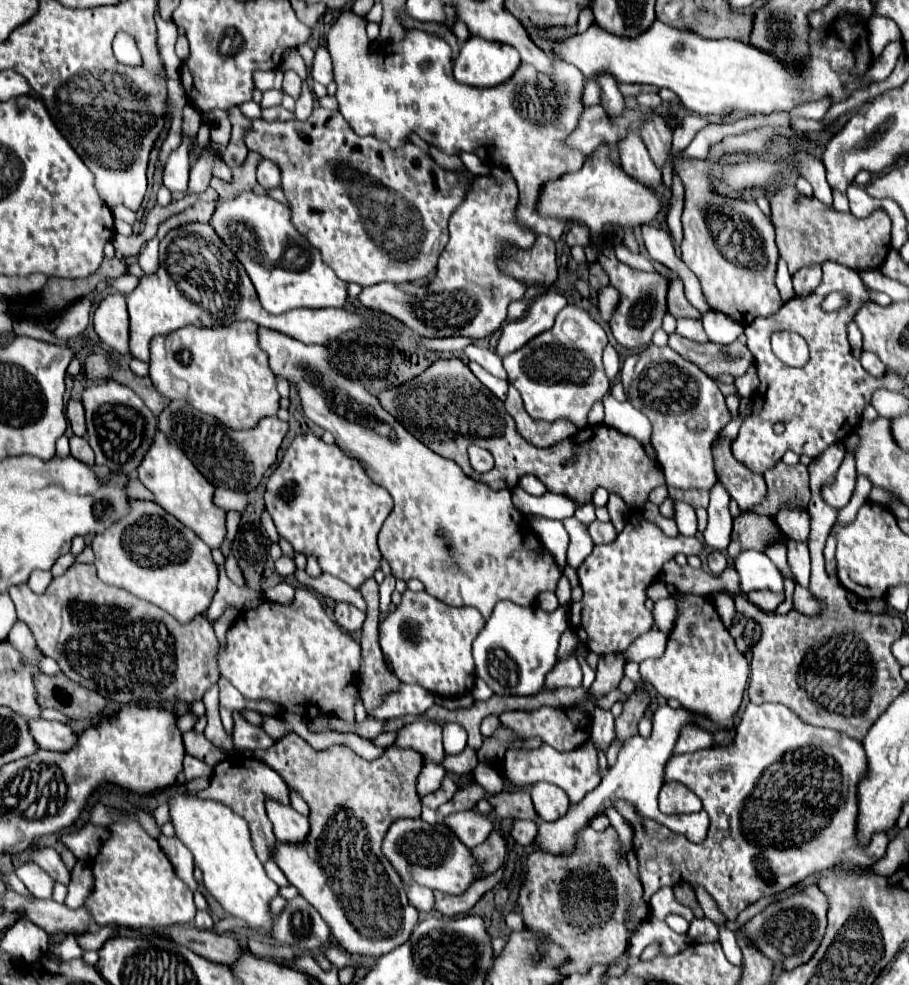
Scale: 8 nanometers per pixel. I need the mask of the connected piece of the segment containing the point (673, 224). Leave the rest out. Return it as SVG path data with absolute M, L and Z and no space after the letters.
M673 171L672 198L668 206L667 228L675 245L680 245L683 238L681 215L684 206L684 188L678 174Z

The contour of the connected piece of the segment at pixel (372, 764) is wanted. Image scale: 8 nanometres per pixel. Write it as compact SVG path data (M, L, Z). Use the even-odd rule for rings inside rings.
M288 732L270 748L252 750L252 756L274 768L310 806L310 842L306 842L306 846L278 844L278 858L274 858L274 862L286 874L288 882L298 888L300 896L322 914L340 948L352 956L378 958L380 954L402 946L418 922L418 910L408 902L396 870L382 856L380 844L394 820L420 816L422 804L414 790L414 778L422 768L422 754L412 748L390 746L380 758L364 760L348 746L330 746L318 752L306 744L304 738Z

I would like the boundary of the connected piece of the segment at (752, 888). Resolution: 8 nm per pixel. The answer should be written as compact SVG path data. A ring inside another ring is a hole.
M748 704L736 736L726 746L710 746L692 754L672 756L666 764L664 780L676 780L700 794L704 810L710 816L710 830L702 844L694 844L685 836L666 830L666 826L638 818L626 802L618 802L616 810L634 828L634 852L640 864L640 882L644 886L646 902L662 886L678 882L702 884L718 902L718 908L730 922L752 902L784 892L792 884L802 882L812 872L830 868L838 862L852 862L858 866L872 866L886 854L888 836L876 834L870 846L858 850L854 846L854 818L856 818L856 784L866 774L866 754L858 740L828 728L814 728L798 720L782 704Z

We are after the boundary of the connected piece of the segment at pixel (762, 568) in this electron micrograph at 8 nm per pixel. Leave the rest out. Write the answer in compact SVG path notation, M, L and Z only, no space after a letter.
M746 550L746 554L740 554L734 560L734 566L740 574L742 594L748 594L752 590L784 592L784 576L764 552Z

